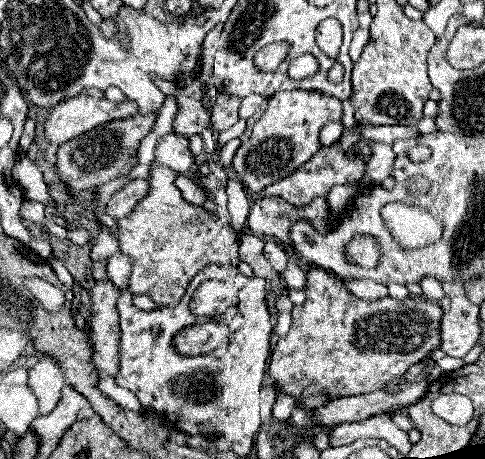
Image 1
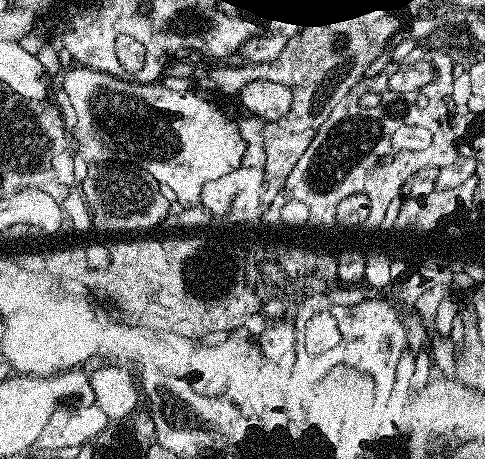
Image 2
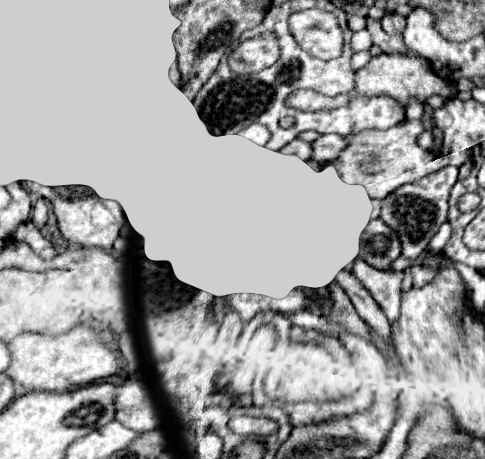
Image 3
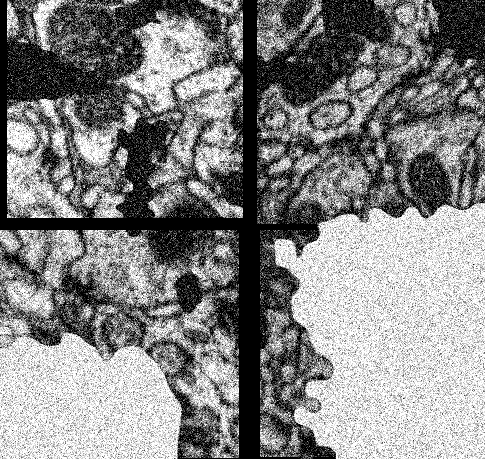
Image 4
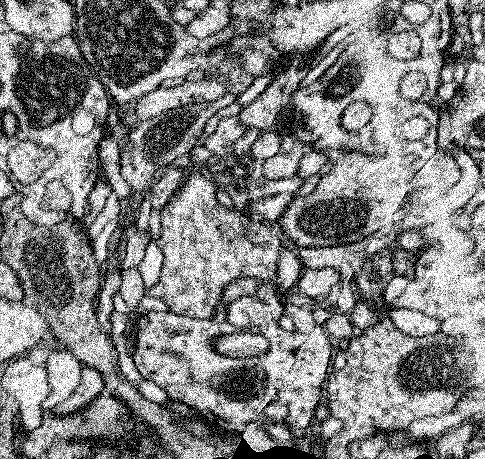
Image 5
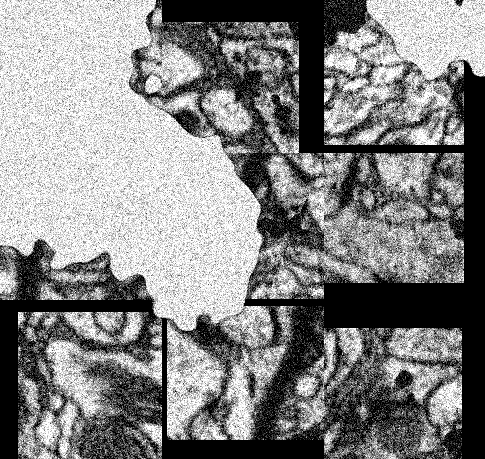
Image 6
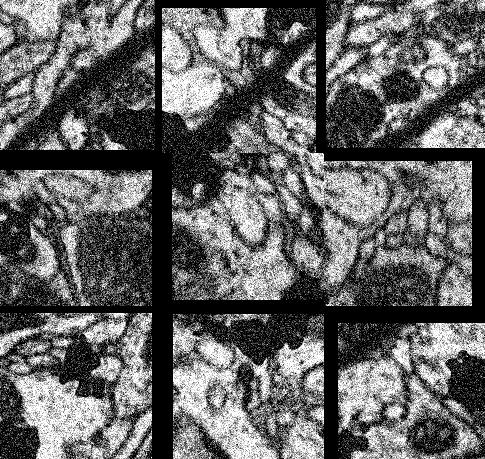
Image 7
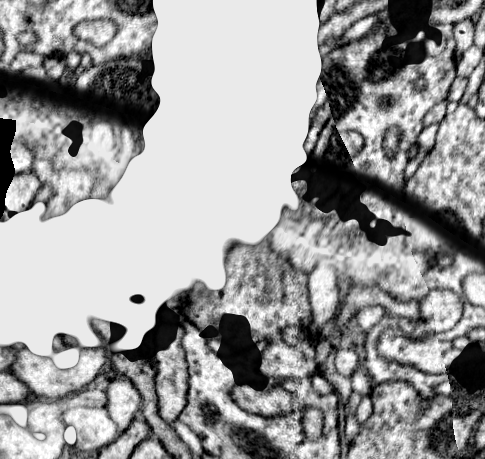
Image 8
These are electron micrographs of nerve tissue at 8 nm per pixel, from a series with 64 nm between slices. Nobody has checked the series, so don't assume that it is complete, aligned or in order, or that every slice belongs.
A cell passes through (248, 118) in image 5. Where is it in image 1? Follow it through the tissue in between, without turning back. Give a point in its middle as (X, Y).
(193, 120)

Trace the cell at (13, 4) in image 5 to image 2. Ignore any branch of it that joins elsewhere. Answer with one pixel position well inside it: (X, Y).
(10, 62)

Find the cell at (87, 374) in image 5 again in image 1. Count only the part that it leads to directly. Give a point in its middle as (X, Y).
(51, 427)

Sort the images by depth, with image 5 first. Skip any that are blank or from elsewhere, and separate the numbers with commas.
5, 1, 8, 7, 4, 2, 6, 3

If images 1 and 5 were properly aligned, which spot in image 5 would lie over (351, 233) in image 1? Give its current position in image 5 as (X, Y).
(416, 272)

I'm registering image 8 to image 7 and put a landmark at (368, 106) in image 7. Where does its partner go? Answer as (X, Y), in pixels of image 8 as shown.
(354, 79)

